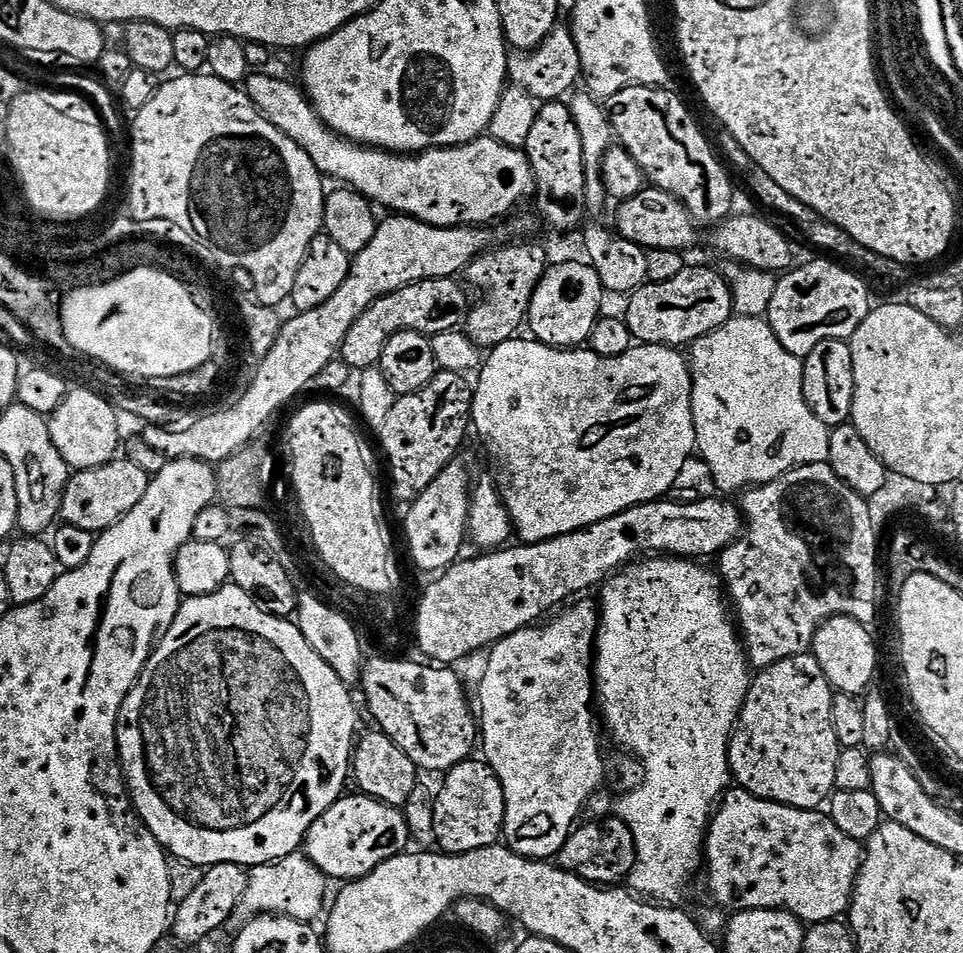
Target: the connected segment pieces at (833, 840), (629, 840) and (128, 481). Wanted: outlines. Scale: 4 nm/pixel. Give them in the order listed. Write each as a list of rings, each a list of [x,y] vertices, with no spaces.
[[[739,786],[724,793],[706,833],[708,888],[724,910],[783,908],[808,926],[835,920],[849,911],[861,863],[861,841],[842,834],[831,816],[760,800]]]
[[[617,816],[602,822],[590,822],[573,829],[556,857],[556,864],[567,872],[575,872],[594,886],[612,886],[627,879],[636,861],[636,843],[633,832]]]
[[[117,458],[104,467],[81,469],[69,479],[63,496],[61,519],[93,534],[104,531],[142,500],[150,482],[150,475],[129,458]]]

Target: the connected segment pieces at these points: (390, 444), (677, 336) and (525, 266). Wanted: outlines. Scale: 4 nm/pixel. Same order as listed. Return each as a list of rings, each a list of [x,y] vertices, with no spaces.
[[[440,370],[430,383],[422,386],[422,390],[395,397],[378,436],[388,455],[392,492],[398,499],[416,500],[443,468],[457,459],[459,452],[456,451],[463,446],[464,435],[470,432],[473,391],[467,375]]]
[[[712,266],[703,268],[687,268],[666,282],[643,284],[640,289],[627,297],[628,329],[632,332],[633,341],[642,344],[667,344],[670,348],[677,350],[685,346],[691,346],[706,334],[718,330],[728,320],[733,319],[734,309],[732,307],[732,294],[727,280],[719,271],[716,272]]]
[[[512,242],[509,248],[497,247],[495,250],[489,250],[476,257],[470,265],[472,272],[471,287],[480,291],[480,301],[471,305],[466,321],[466,335],[472,339],[472,343],[481,350],[491,350],[497,348],[502,342],[513,339],[516,332],[525,323],[528,315],[528,307],[534,298],[534,290],[538,282],[544,276],[544,272],[550,266],[548,252],[540,244],[528,244],[532,242]]]

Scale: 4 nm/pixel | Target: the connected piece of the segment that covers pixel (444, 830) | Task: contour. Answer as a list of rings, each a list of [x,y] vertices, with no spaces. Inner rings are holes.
[[[480,758],[463,760],[443,780],[441,790],[435,795],[434,830],[437,847],[445,855],[461,856],[499,843],[504,831],[506,800],[502,784],[488,762]]]

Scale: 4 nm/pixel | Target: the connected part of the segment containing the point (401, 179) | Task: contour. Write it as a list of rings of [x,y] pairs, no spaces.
[[[256,70],[246,80],[250,102],[264,115],[266,122],[306,150],[321,176],[341,180],[341,185],[360,193],[373,205],[385,204],[393,213],[413,216],[415,220],[439,228],[488,226],[491,220],[503,221],[516,210],[511,208],[523,202],[524,196],[537,191],[536,176],[532,173],[528,155],[495,140],[491,134],[458,146],[429,148],[427,152],[415,154],[370,148],[347,140],[322,122],[299,83],[291,84],[280,76],[268,74]]]

